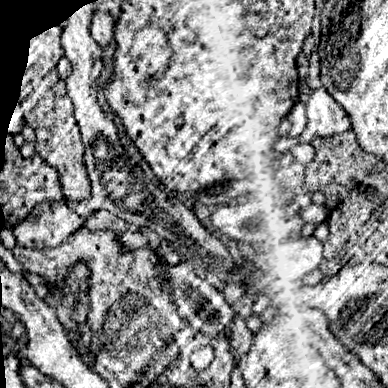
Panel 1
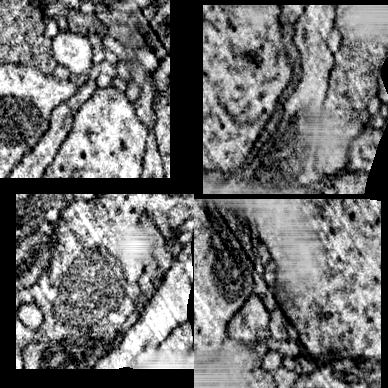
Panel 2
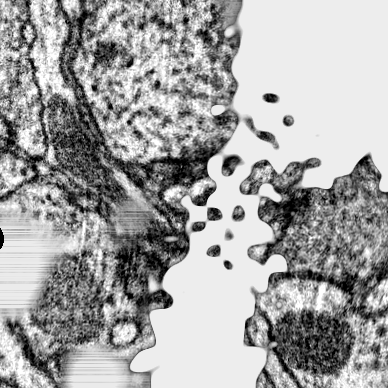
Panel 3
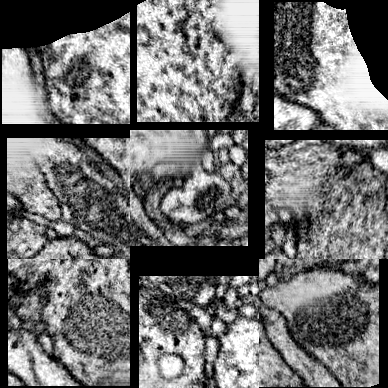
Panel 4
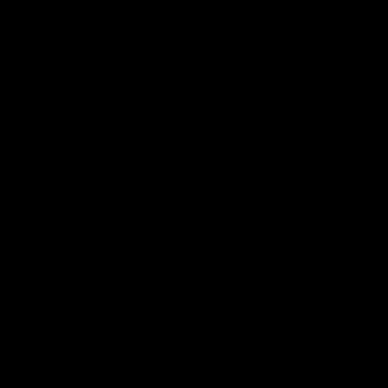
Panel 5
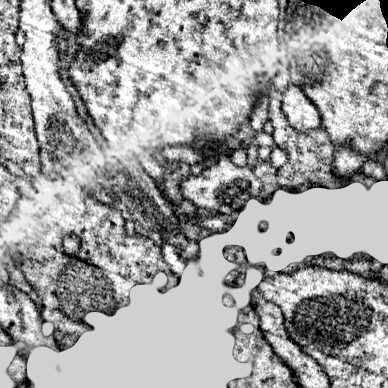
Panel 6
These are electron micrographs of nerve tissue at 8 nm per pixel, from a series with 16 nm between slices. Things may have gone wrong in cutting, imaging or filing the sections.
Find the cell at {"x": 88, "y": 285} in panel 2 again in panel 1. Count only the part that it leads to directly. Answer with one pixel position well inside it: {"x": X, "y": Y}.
{"x": 139, "y": 335}

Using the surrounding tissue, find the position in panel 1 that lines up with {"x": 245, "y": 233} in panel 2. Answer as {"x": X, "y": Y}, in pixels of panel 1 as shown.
{"x": 324, "y": 25}

